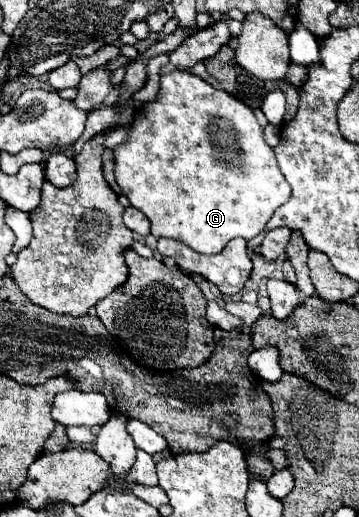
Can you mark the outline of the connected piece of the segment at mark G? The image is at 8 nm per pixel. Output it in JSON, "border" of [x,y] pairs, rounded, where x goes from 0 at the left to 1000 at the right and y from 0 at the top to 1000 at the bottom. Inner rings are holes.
{"border":[[[490,133],[451,145],[440,188],[384,215],[362,265],[318,288],[318,308],[323,350],[362,397],[418,424],[418,451],[496,462],[574,493],[618,485],[652,458],[685,466],[713,458],[758,412],[808,385],[808,362],[769,315],[763,288],[735,277],[735,250],[702,211],[529,137]]]}

